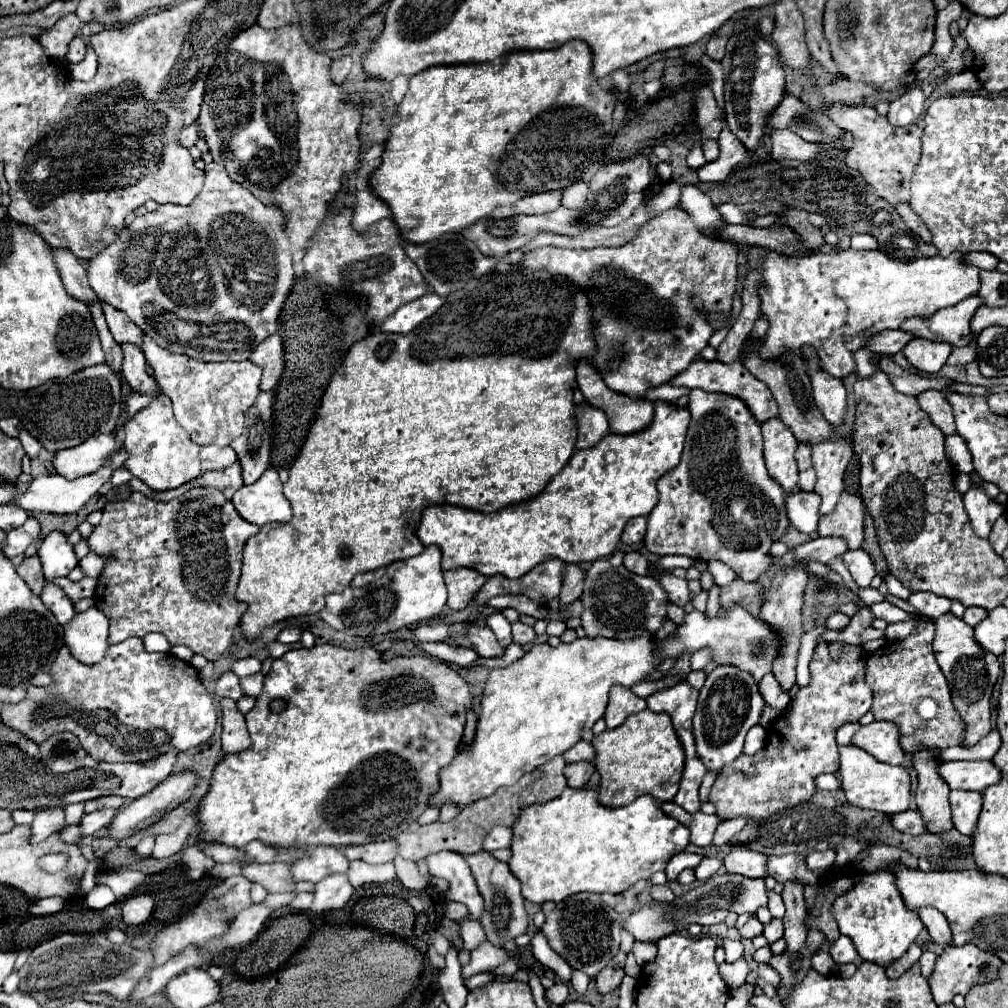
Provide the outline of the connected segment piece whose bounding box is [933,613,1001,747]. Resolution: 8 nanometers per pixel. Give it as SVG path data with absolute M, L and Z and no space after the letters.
M947 613L947 615L939 617L935 621L935 625L937 625L937 633L935 633L935 641L933 641L933 651L935 651L937 663L943 671L943 675L947 677L949 687L951 687L955 707L959 709L959 713L963 715L963 719L967 723L967 735L963 739L963 745L971 747L991 731L989 703L991 703L993 685L997 683L1001 667L999 667L997 657L993 653L987 653L975 641L973 627L969 627L963 619L955 617L953 613Z

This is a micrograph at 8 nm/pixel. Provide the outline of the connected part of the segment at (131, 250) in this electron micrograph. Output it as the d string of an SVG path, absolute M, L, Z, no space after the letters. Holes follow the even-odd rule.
M207 163L205 165L205 185L203 191L195 197L195 201L187 207L181 205L159 205L157 211L147 213L143 217L137 217L121 235L119 239L107 247L103 253L99 253L97 257L93 257L89 261L89 285L91 289L97 293L97 297L109 305L113 305L119 311L125 311L129 315L129 319L143 329L145 335L149 335L155 343L159 343L161 347L167 347L171 353L183 353L191 359L199 359L199 361L245 361L251 355L251 349L255 349L255 345L259 345L259 341L267 339L269 335L277 333L277 325L279 325L279 313L283 309L283 303L293 287L295 281L295 273L293 273L293 255L291 255L291 245L287 241L287 237L283 237L283 213L279 213L279 209L275 209L273 205L267 207L263 205L251 191L243 189L239 183L235 183L233 179L229 179L227 171L223 169L221 163ZM199 323L199 331L191 331L191 325Z

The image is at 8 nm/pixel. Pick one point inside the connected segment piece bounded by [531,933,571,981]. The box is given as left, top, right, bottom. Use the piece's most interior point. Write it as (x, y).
(545, 955)

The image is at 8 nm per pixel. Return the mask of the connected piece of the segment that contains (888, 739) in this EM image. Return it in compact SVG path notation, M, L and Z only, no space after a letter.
M873 721L861 727L853 735L851 745L867 751L869 755L873 755L877 761L883 761L883 763L901 765L905 759L903 749L899 747L897 727L889 721Z

